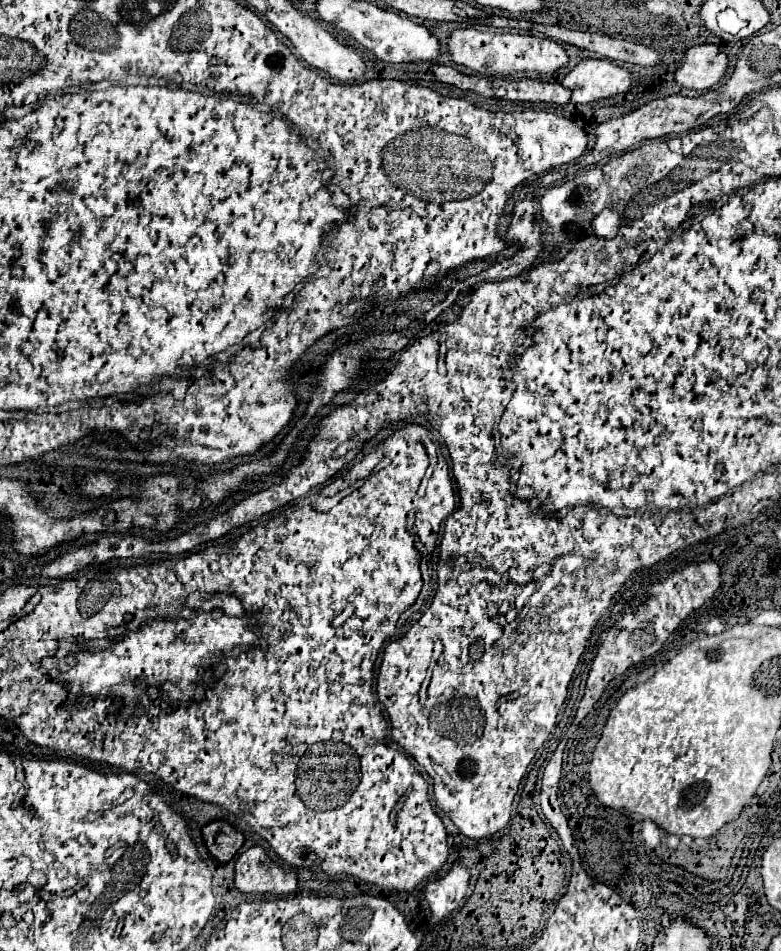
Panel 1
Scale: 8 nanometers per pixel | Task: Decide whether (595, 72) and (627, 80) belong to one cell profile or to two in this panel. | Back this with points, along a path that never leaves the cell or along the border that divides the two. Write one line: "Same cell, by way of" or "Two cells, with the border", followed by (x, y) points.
Same cell, by way of (610, 79)

